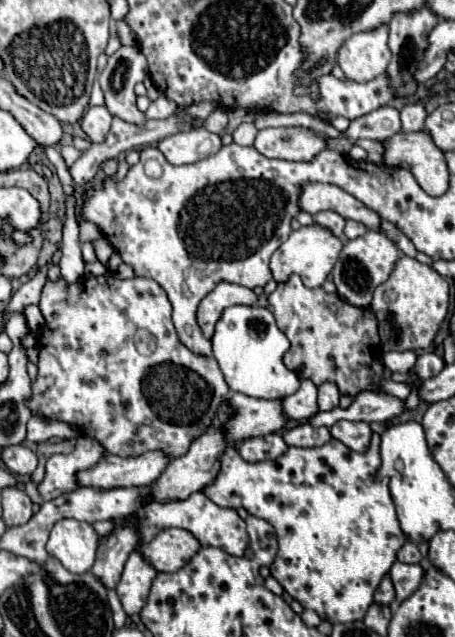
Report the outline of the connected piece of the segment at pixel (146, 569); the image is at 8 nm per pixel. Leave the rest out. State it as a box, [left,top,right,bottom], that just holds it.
[116,549,156,615]

